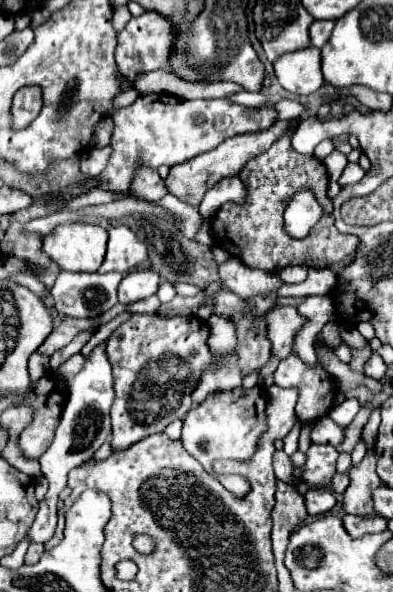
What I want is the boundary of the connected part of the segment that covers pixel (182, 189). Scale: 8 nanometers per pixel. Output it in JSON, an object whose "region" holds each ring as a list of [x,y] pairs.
{"region":[[[278,121],[274,123],[270,129],[262,131],[262,133],[248,133],[248,135],[242,135],[242,137],[234,137],[230,141],[224,141],[222,145],[218,145],[218,149],[212,149],[212,151],[206,151],[186,163],[180,163],[180,165],[174,165],[170,167],[170,173],[168,177],[164,179],[164,185],[168,189],[170,195],[178,197],[180,201],[188,203],[188,205],[194,205],[198,207],[204,193],[208,189],[212,189],[218,181],[226,179],[226,177],[234,177],[240,173],[240,169],[254,157],[258,157],[260,153],[264,153],[266,149],[270,149],[270,145],[282,135],[286,133],[286,123],[284,121]]]}

